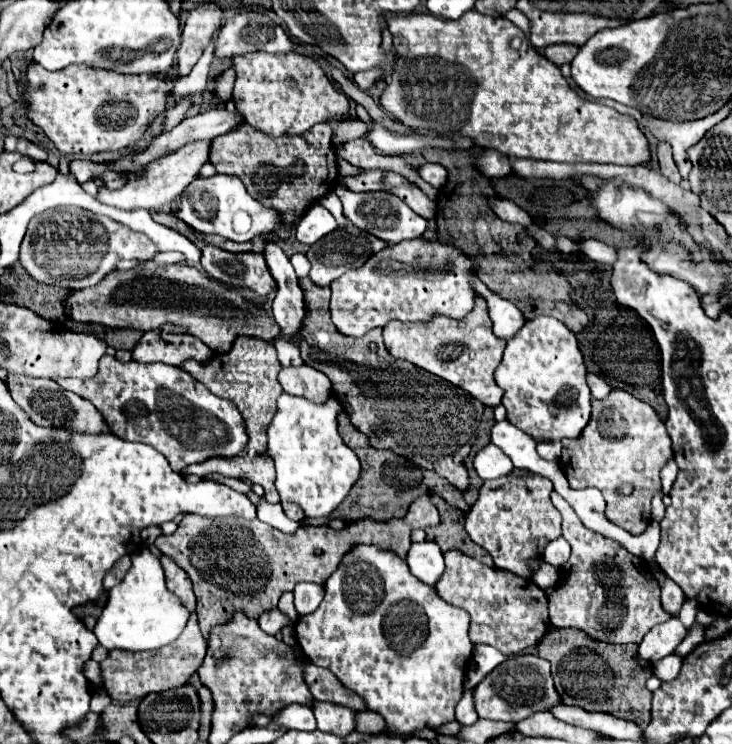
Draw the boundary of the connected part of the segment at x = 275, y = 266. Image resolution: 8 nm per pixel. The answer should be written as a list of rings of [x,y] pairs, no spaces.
[[[265,244],[265,260],[277,280],[277,294],[273,298],[273,318],[281,326],[283,338],[289,338],[297,334],[299,326],[303,324],[303,292],[299,290],[297,274],[289,258],[277,244]]]

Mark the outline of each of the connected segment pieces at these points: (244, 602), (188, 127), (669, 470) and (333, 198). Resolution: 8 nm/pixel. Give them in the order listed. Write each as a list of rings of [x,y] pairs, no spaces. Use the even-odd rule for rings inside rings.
[[[423,494],[411,504],[405,518],[387,520],[387,522],[371,522],[367,518],[367,522],[353,522],[345,530],[333,530],[329,526],[305,526],[305,528],[299,528],[295,534],[283,534],[283,532],[275,530],[273,526],[269,526],[261,520],[245,520],[245,518],[237,518],[237,516],[231,516],[231,518],[203,518],[199,514],[187,514],[183,518],[183,522],[179,524],[177,532],[169,534],[169,536],[161,534],[155,540],[155,546],[161,550],[161,554],[171,556],[191,578],[193,590],[195,590],[195,596],[197,596],[195,614],[197,614],[197,620],[199,620],[199,628],[201,628],[201,632],[207,640],[207,634],[209,634],[211,626],[223,624],[225,618],[235,610],[241,610],[247,616],[255,618],[255,614],[261,614],[269,608],[275,608],[281,594],[287,592],[287,590],[293,590],[295,584],[299,584],[299,582],[315,582],[315,584],[323,586],[325,580],[337,570],[343,554],[347,550],[351,550],[351,546],[355,546],[359,542],[375,544],[379,548],[393,550],[395,554],[399,554],[399,558],[405,558],[407,550],[411,546],[411,540],[409,540],[411,530],[413,528],[437,526],[437,524],[439,524],[439,512],[431,504],[429,496]]]
[[[209,108],[197,116],[185,118],[173,132],[155,136],[153,142],[149,144],[147,152],[135,156],[135,160],[129,166],[141,166],[141,164],[149,162],[151,158],[165,156],[167,150],[171,154],[191,140],[213,140],[221,134],[237,130],[243,124],[245,124],[245,118],[239,110],[229,112],[227,108]]]
[[[669,460],[661,470],[661,482],[663,482],[663,492],[665,494],[669,494],[673,482],[675,482],[675,476],[677,476],[677,464],[675,464],[675,460]]]
[[[329,192],[329,194],[325,194],[321,200],[317,200],[317,204],[321,204],[321,206],[325,206],[335,218],[337,218],[337,222],[343,226],[345,224],[345,216],[343,216],[343,208],[341,208],[341,200],[339,200],[339,196],[337,194],[333,194],[333,192]]]

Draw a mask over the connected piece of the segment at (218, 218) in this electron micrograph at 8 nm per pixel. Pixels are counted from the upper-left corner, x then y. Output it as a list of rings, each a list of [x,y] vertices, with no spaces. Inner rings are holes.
[[[225,174],[197,178],[191,186],[187,186],[187,190],[181,194],[181,202],[175,208],[175,216],[193,230],[203,234],[219,234],[233,242],[249,242],[255,236],[275,236],[279,240],[289,240],[291,230],[295,228],[295,222],[287,222],[279,210],[263,206],[251,198],[237,176]]]

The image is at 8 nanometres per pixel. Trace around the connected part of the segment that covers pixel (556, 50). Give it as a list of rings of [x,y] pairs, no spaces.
[[[555,44],[555,46],[549,46],[547,50],[543,50],[543,54],[557,66],[569,64],[577,52],[579,52],[577,46],[567,46],[567,44]]]

